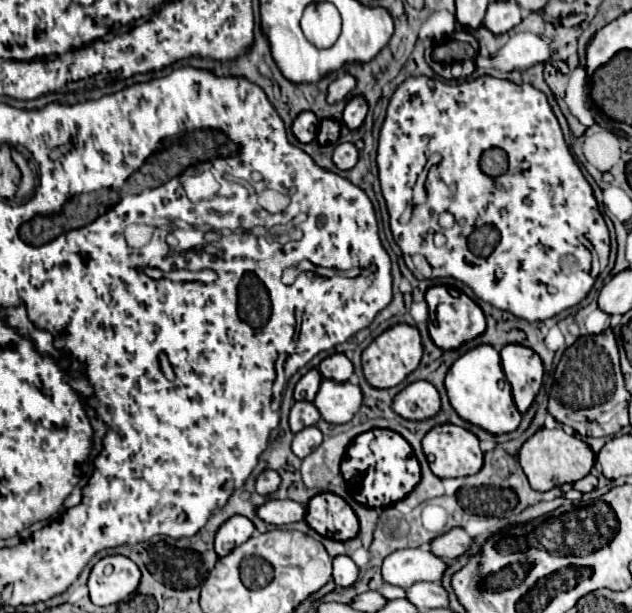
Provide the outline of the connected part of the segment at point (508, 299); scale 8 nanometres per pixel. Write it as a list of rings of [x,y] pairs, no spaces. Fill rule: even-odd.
[[[481,75],[477,79],[456,84],[431,77],[405,79],[393,93],[387,107],[387,117],[379,135],[377,165],[383,197],[391,215],[391,231],[395,243],[401,247],[403,259],[417,279],[421,279],[421,273],[415,269],[411,257],[421,253],[433,267],[435,279],[453,277],[469,285],[481,301],[509,311],[525,321],[545,321],[569,307],[579,305],[595,285],[599,273],[593,271],[595,261],[591,249],[585,247],[579,239],[585,237],[591,243],[593,251],[609,251],[609,231],[601,217],[593,189],[575,163],[545,93],[533,85],[517,85],[513,81],[490,75]],[[489,147],[501,147],[509,155],[509,169],[503,177],[491,179],[481,173],[481,153]],[[431,153],[441,153],[443,161],[429,171],[427,203],[415,209],[415,217],[409,225],[401,225],[399,217],[405,205],[412,202],[413,186]],[[445,211],[455,217],[455,225],[451,229],[443,229],[439,225],[439,215]],[[477,225],[497,225],[501,235],[493,255],[485,259],[475,257],[467,249],[467,237]],[[435,233],[445,235],[445,245],[435,247]]]

